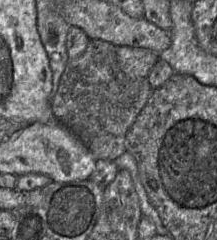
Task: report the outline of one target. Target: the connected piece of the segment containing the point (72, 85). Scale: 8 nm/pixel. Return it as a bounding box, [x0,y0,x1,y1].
[51,39,153,161]

